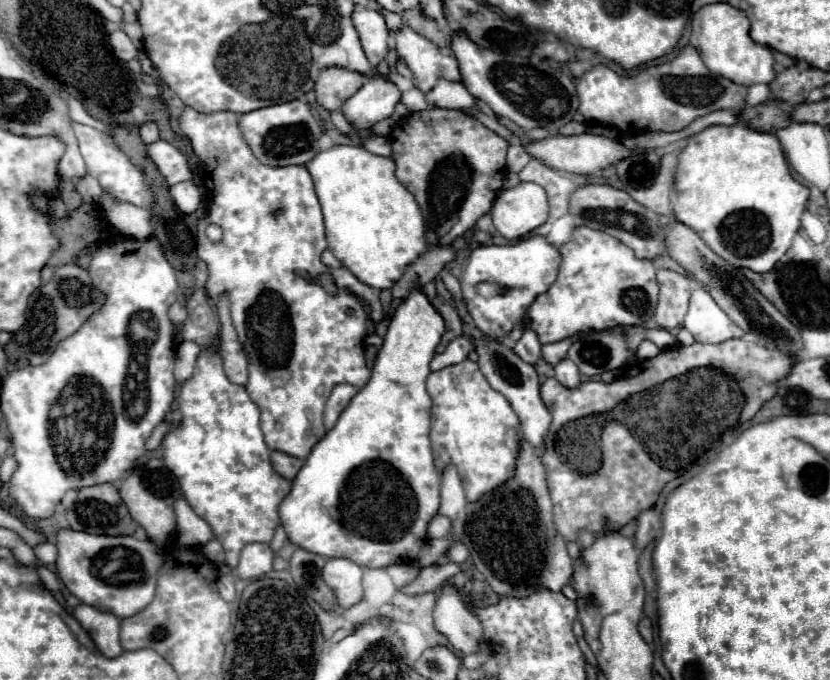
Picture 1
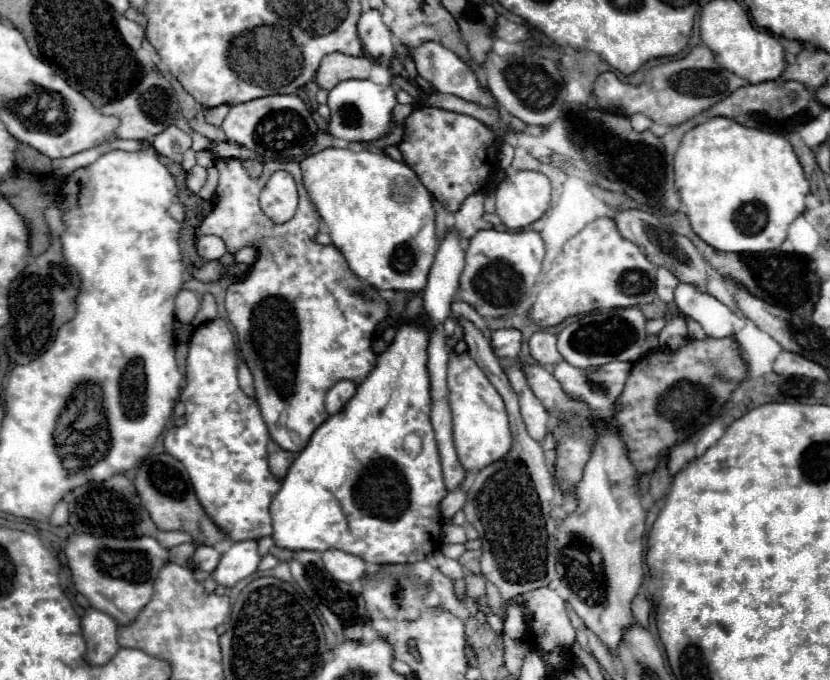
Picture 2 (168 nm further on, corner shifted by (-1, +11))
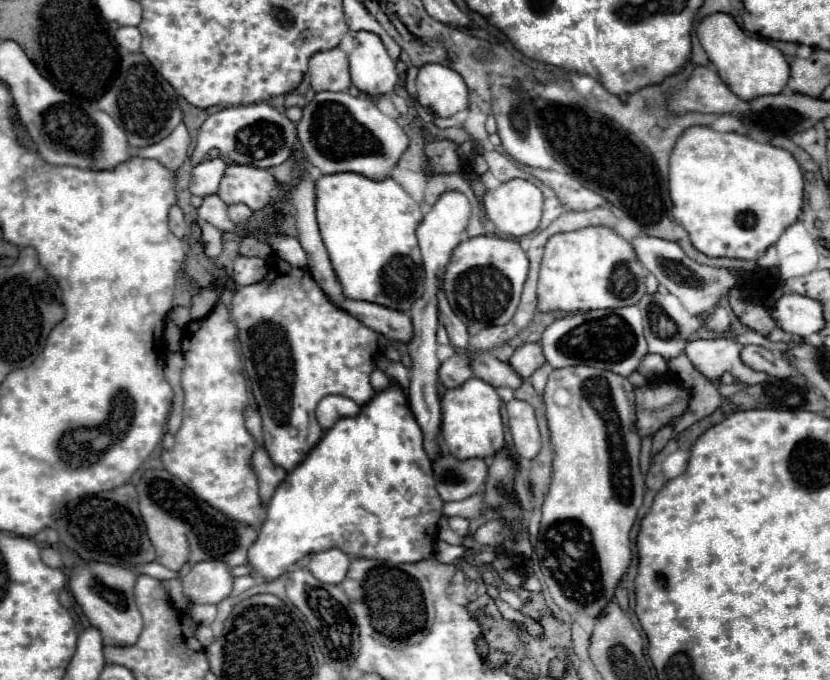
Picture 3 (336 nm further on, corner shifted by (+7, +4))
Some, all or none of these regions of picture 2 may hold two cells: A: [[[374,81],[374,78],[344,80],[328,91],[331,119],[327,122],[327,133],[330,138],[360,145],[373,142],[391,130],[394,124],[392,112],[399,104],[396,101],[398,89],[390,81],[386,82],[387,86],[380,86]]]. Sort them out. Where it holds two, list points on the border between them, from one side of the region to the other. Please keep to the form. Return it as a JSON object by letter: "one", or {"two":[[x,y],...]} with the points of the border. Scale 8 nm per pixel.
{"A":"one"}

